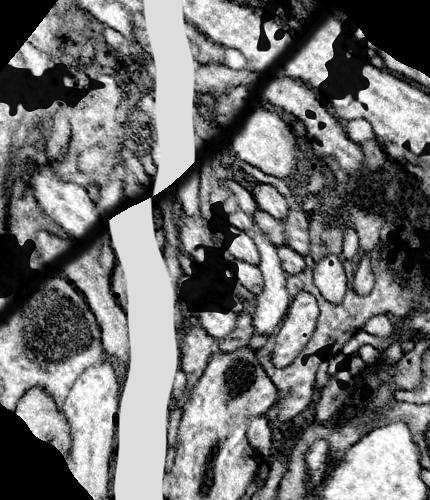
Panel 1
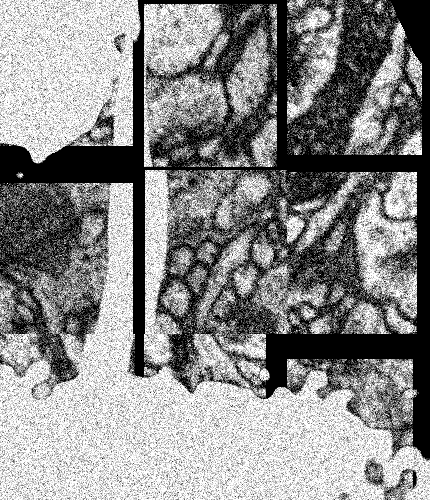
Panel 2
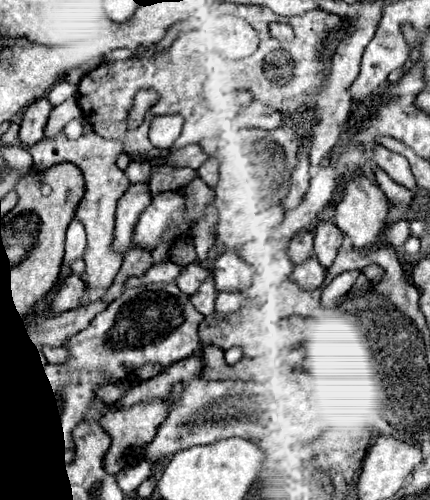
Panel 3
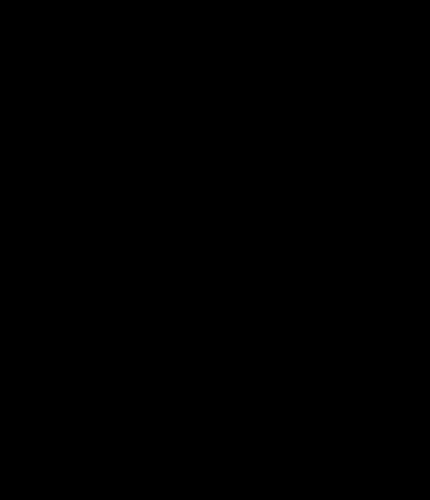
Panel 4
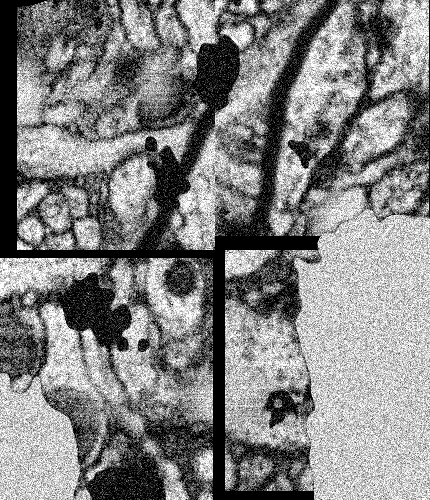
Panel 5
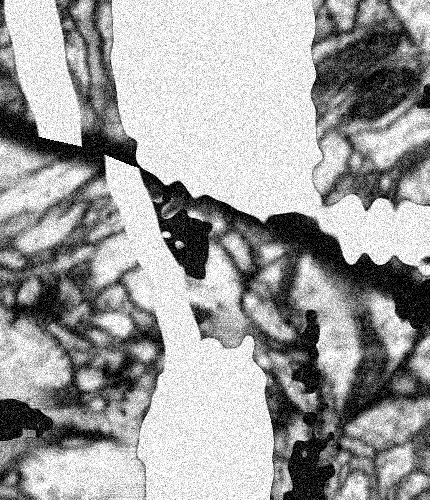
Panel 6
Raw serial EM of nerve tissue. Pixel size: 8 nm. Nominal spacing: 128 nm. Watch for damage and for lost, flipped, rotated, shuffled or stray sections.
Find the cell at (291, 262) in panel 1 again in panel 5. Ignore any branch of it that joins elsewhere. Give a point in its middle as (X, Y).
(246, 5)

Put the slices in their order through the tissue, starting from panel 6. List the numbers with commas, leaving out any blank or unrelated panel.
6, 5, 1, 2, 3

